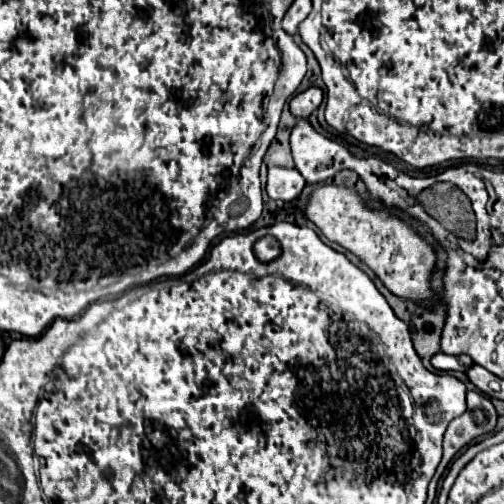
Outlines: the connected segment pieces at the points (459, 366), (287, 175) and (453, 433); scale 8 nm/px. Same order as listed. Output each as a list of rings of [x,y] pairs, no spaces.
[[[439,352],[431,358],[431,364],[443,372],[467,372],[473,366],[473,360],[469,356],[449,356]]]
[[[281,166],[269,168],[269,176],[267,176],[269,198],[291,202],[301,194],[303,186],[305,180],[295,168],[281,168]]]
[[[467,392],[467,412],[451,422],[443,440],[443,460],[437,468],[437,476],[449,466],[453,456],[471,444],[475,438],[491,434],[497,424],[497,412],[487,396],[481,392]]]

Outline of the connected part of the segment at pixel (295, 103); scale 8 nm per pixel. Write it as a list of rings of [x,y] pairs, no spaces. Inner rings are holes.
[[[315,86],[307,88],[305,92],[297,94],[291,102],[289,102],[289,108],[291,108],[291,114],[297,116],[297,118],[309,118],[321,104],[323,100],[323,92]]]

